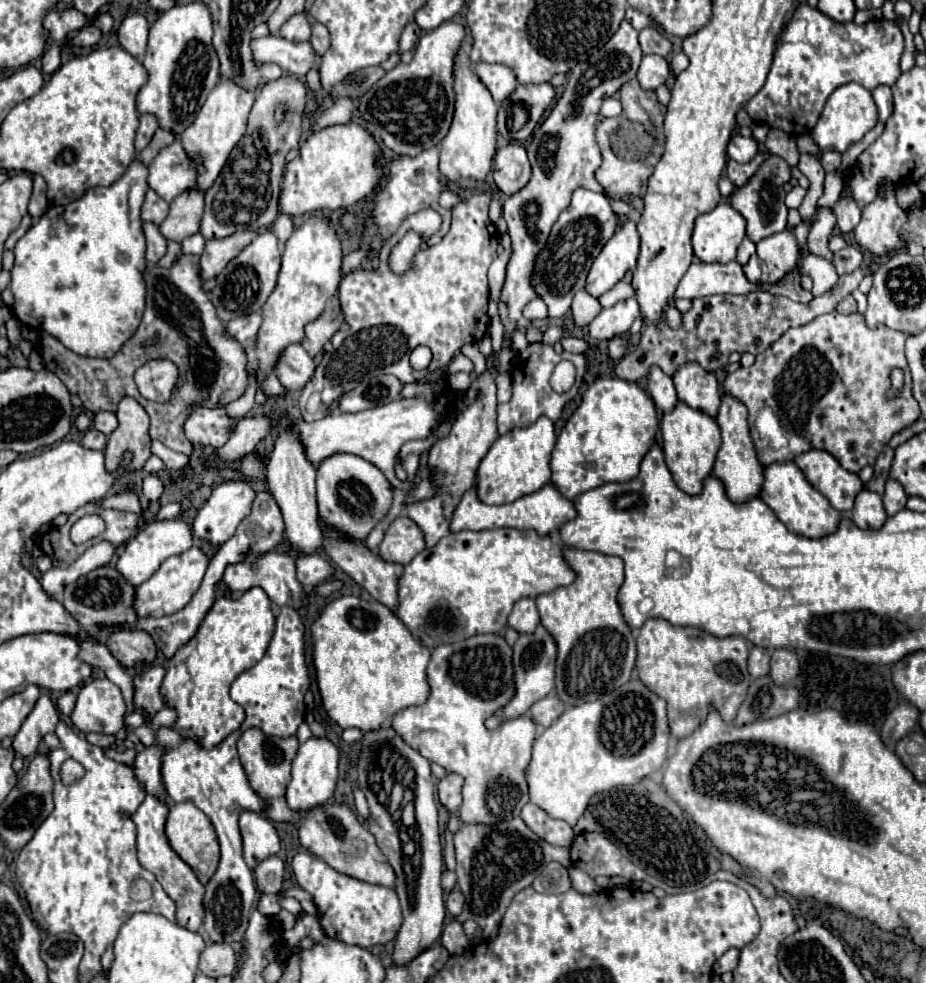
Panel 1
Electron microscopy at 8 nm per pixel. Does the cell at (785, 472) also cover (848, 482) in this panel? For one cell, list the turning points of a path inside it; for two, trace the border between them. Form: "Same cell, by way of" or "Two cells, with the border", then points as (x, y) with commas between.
Two cells, with the border (793, 462), (802, 471), (808, 483), (818, 493), (824, 495), (832, 504), (832, 507), (835, 507), (844, 515)

